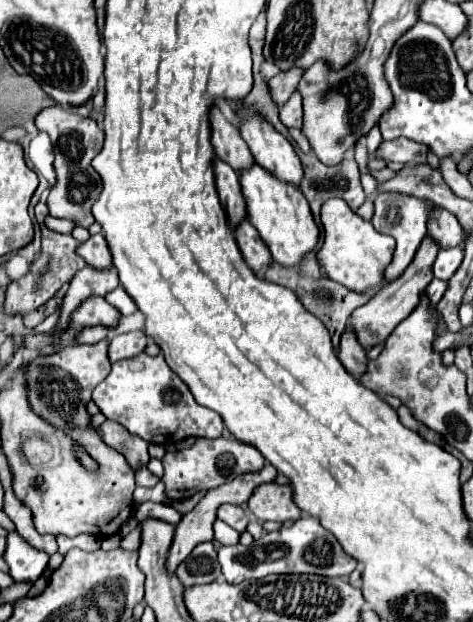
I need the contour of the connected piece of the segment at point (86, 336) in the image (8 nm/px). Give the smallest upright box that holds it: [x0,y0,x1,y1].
[73,327,111,343]

